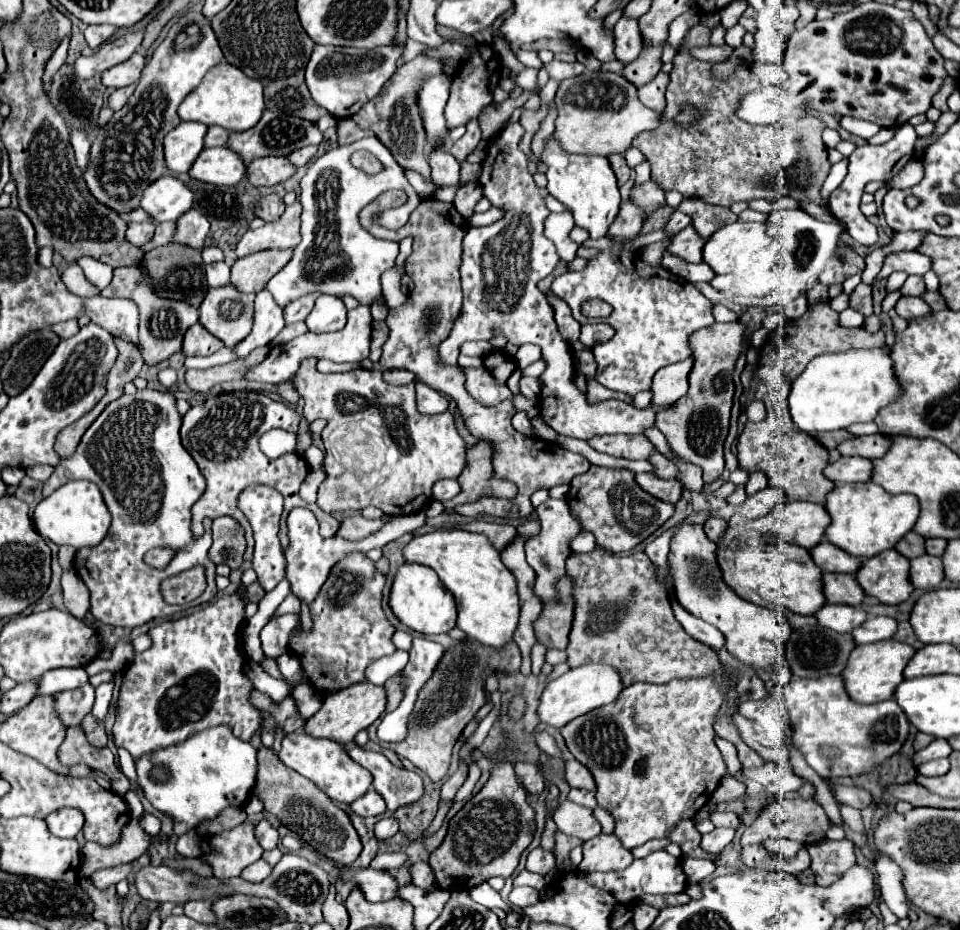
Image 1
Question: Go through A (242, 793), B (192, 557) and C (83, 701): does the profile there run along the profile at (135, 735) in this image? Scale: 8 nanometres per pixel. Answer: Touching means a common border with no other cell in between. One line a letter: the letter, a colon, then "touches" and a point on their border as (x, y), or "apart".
A: touches (193, 734)
B: touches (176, 615)
C: apart

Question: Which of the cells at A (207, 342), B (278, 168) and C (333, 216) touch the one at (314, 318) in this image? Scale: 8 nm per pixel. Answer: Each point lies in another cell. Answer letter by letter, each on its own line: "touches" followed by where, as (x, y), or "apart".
A: apart
B: apart
C: touches (330, 294)

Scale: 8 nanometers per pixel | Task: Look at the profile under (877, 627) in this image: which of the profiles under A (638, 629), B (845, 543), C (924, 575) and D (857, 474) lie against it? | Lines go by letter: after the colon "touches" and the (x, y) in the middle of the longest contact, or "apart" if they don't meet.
A: apart
B: apart
C: apart
D: apart

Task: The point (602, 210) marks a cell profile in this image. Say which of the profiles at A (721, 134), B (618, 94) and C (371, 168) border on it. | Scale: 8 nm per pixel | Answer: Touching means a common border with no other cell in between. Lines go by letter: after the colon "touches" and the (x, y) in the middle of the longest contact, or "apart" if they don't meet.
A: apart
B: touches (576, 153)
C: apart

